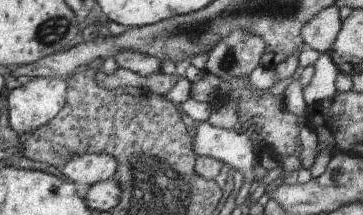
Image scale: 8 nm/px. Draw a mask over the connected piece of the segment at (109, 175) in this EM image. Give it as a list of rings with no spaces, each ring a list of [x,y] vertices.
[[[85,153],[69,160],[60,170],[76,185],[92,187],[101,181],[113,179],[119,171],[120,162],[105,153]]]

